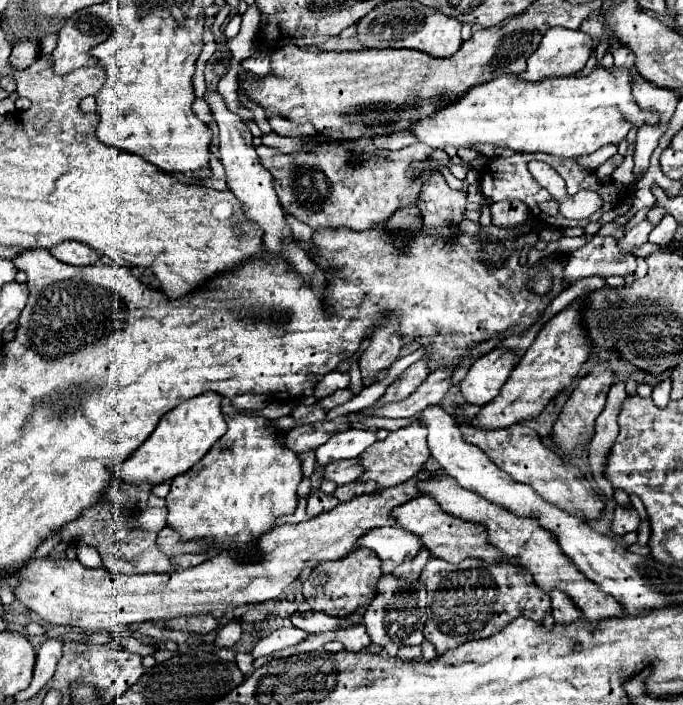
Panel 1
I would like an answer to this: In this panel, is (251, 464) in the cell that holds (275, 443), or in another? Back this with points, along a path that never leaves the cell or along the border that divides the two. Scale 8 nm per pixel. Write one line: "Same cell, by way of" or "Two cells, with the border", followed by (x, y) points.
Same cell, by way of (265, 454)

